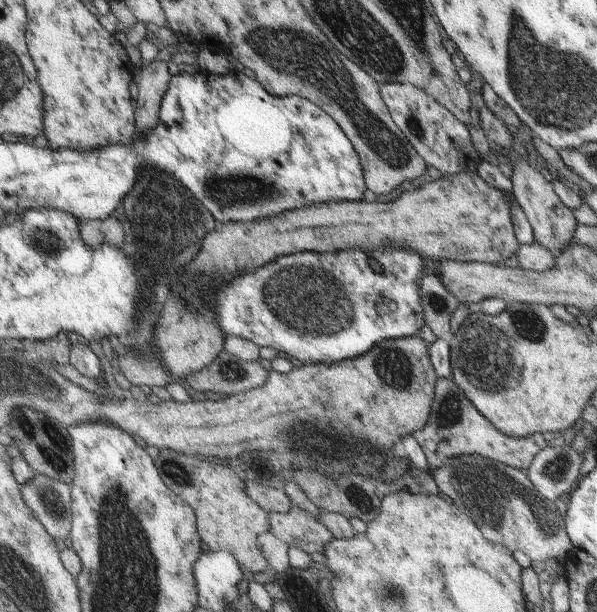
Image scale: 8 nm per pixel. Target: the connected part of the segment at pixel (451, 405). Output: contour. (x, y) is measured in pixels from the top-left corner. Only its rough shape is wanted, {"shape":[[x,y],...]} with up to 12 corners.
{"shape":[[450,378],[412,434],[427,464],[474,454],[527,470],[541,434],[499,432]]}

